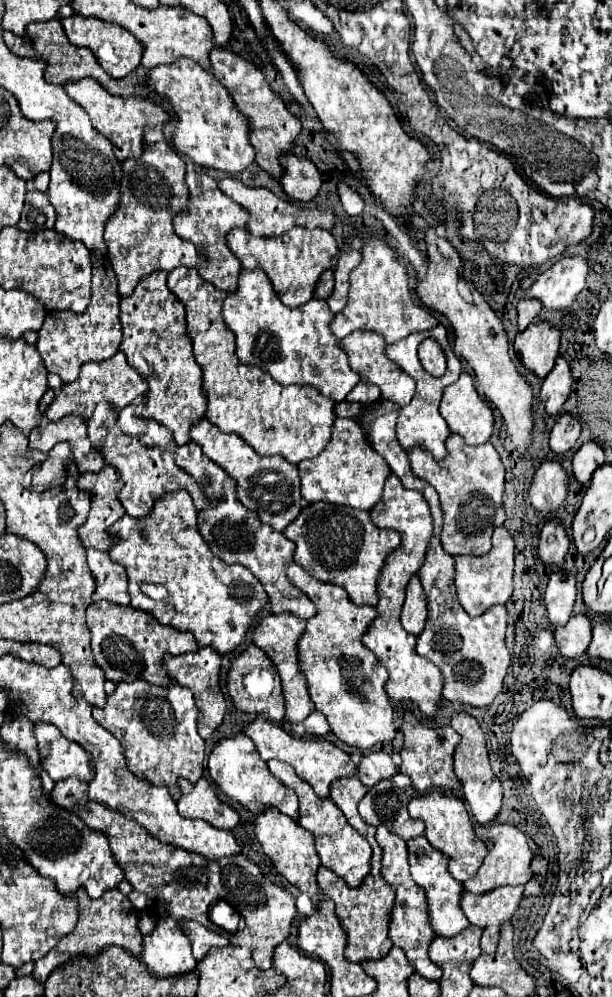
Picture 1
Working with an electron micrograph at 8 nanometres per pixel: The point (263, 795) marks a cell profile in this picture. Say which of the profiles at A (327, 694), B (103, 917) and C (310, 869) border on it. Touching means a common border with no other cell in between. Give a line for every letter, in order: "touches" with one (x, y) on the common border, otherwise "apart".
A: apart
B: apart
C: touches (280, 812)

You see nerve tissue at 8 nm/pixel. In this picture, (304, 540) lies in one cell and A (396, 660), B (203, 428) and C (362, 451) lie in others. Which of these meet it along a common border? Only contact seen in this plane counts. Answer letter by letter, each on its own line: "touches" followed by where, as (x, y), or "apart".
A: touches (388, 555)
B: touches (294, 519)
C: touches (339, 505)

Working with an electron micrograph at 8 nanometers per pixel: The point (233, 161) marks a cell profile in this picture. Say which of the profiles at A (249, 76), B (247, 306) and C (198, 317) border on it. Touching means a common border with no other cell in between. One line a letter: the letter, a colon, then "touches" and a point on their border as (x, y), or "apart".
A: touches (238, 110)
B: apart
C: apart

